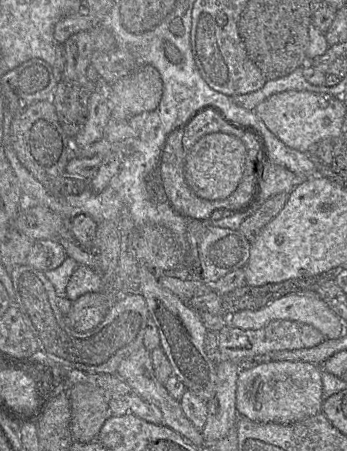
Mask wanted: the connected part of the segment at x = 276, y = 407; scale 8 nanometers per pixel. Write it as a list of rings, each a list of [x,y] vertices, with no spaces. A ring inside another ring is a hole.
[[[268,362],[239,372],[236,410],[240,418],[257,423],[292,424],[322,412],[321,366],[308,362]]]

